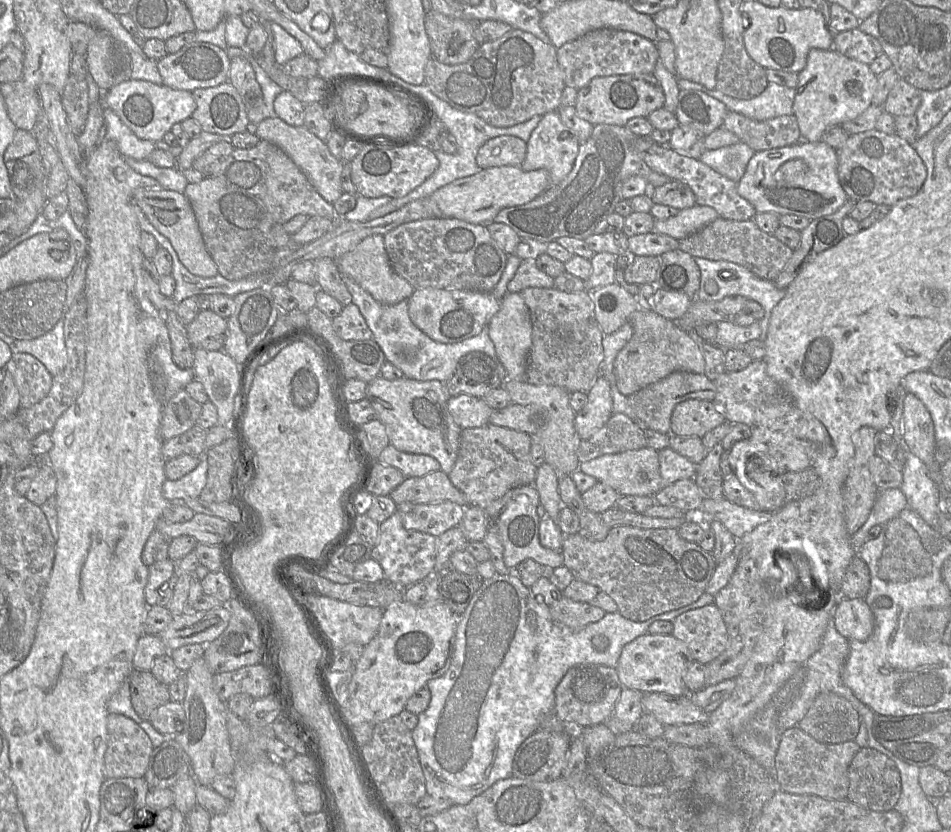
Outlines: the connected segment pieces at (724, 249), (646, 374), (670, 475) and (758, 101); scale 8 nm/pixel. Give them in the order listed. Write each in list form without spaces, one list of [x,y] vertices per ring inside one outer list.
[[[718,217],[699,231],[678,241],[679,248],[693,257],[730,261],[770,281],[776,279],[793,254],[793,250],[773,234],[759,229],[753,219],[737,221]]]
[[[638,308],[630,315],[627,323],[631,324],[633,335],[614,362],[617,388],[623,395],[629,396],[673,372],[705,372],[699,341],[690,332],[681,329],[677,321],[669,320],[652,310]]]
[[[670,447],[658,452],[662,488],[677,480],[694,479],[697,465],[684,456],[678,454]]]
[[[768,82],[761,94],[747,100],[732,98],[716,89],[707,89],[706,94],[724,103],[728,111],[758,121],[793,114],[795,89],[776,83]]]

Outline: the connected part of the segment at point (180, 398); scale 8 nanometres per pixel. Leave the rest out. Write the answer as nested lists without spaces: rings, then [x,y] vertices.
[[[185,389],[180,390],[166,406],[160,424],[164,441],[180,436],[196,424],[202,405],[195,401]]]

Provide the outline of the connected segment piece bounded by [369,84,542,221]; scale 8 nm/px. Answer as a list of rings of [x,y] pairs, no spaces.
[[[425,84],[413,85],[413,90],[414,90],[414,95],[416,95],[428,109],[430,118],[431,119],[437,118],[438,120],[440,120],[444,124],[446,130],[455,137],[458,146],[457,152],[455,154],[447,154],[443,152],[441,149],[435,151],[434,153],[439,160],[439,167],[437,168],[437,170],[423,184],[414,189],[408,195],[402,198],[392,199],[389,203],[375,209],[370,214],[369,221],[385,216],[391,212],[394,212],[412,201],[428,197],[431,194],[433,194],[435,191],[439,190],[440,188],[444,187],[445,185],[457,179],[477,174],[478,172],[481,171],[481,168],[476,163],[476,157],[478,150],[485,142],[487,142],[489,139],[498,136],[510,135],[510,136],[516,136],[527,143],[531,136],[532,131],[538,125],[542,117],[536,115],[530,118],[529,120],[516,124],[514,126],[498,128],[489,125],[483,119],[481,119],[475,114],[461,112],[453,108],[447,102],[435,96]]]

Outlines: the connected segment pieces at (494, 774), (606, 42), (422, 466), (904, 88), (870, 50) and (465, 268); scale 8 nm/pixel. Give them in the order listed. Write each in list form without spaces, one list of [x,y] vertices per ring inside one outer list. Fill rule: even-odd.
[[[514,571],[507,575],[496,572],[491,578],[484,579],[462,617],[458,617],[455,652],[451,665],[443,676],[427,682],[431,701],[427,709],[418,715],[418,724],[412,730],[427,794],[449,800],[453,805],[466,805],[498,780],[513,777],[513,760],[517,749],[537,731],[541,718],[554,711],[555,689],[571,667],[592,663],[615,668],[623,647],[647,633],[652,622],[673,621],[683,612],[711,603],[714,603],[714,596],[704,592],[689,605],[641,622],[627,619],[619,611],[606,612],[599,621],[574,631],[555,624],[551,618],[550,607],[537,600],[531,589],[522,583]],[[599,634],[609,639],[609,646],[603,651],[596,650],[592,645],[592,638]]]
[[[603,28],[590,31],[562,45],[557,49],[557,60],[564,73],[565,85],[580,90],[596,77],[653,73],[655,65],[659,60],[659,53],[656,48],[656,42],[652,42],[632,32]]]
[[[391,444],[384,448],[377,461],[397,468],[406,478],[422,477],[441,469],[440,463],[434,457],[402,452]]]
[[[899,79],[890,90],[884,104],[884,111],[895,116],[913,115],[921,103],[921,90]]]
[[[858,27],[835,33],[833,48],[848,58],[869,65],[883,53],[880,42]]]
[[[426,218],[404,223],[385,234],[384,243],[392,268],[414,289],[433,287],[445,290],[492,292],[504,272],[509,256],[491,237],[487,226],[454,218]]]

